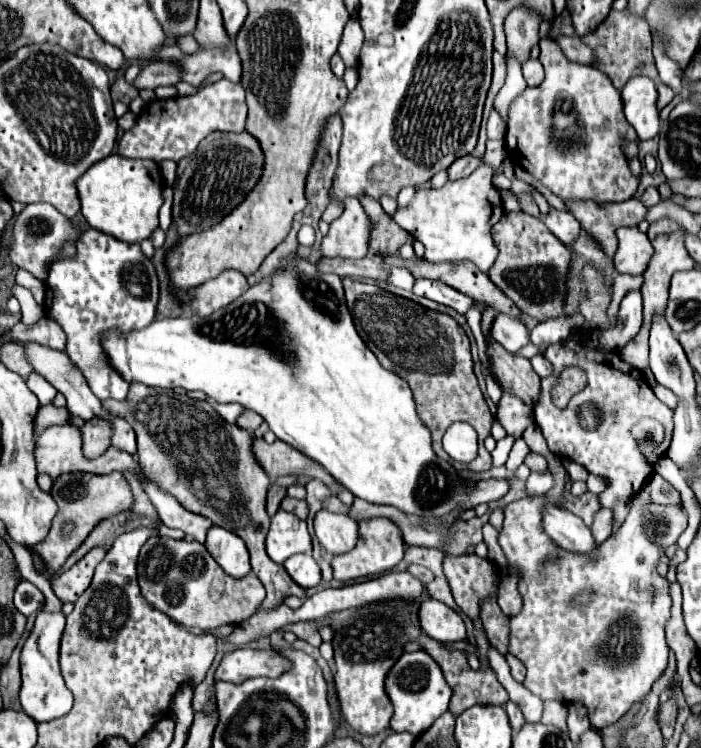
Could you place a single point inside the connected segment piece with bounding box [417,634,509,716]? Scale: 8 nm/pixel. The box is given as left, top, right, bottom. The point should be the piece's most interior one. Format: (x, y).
(482, 687)

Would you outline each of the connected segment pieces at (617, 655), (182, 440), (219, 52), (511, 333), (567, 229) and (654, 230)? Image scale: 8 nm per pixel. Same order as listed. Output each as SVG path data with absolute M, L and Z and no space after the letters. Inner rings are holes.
M531 424L523 440L529 448L541 454L547 460L549 472L553 474L555 486L543 494L533 498L521 498L505 506L505 520L503 528L499 530L499 546L509 562L509 566L517 568L519 574L519 592L523 598L523 608L517 616L511 618L511 636L509 636L509 654L517 656L525 668L527 676L523 686L539 696L541 700L561 700L561 702L581 702L587 712L589 720L597 728L605 728L615 724L639 698L643 698L653 682L665 670L669 646L665 640L665 624L671 610L671 596L669 596L669 582L667 578L657 574L657 562L661 550L645 536L645 504L651 504L651 498L645 490L637 494L633 500L633 508L619 528L617 536L605 540L597 552L597 560L589 560L585 556L577 556L573 552L561 550L543 530L543 510L547 506L563 506L563 492L567 482L567 470L561 466L559 456L555 456L539 430L537 424ZM583 592L591 594L587 604L575 602L575 598Z
M131 382L123 402L101 400L101 404L113 416L127 420L135 430L139 464L149 482L179 500L185 510L209 518L215 526L235 532L245 542L253 572L267 590L261 608L275 608L289 594L301 600L307 596L305 588L295 584L285 568L269 560L265 552L265 536L271 520L265 512L265 496L271 480L253 454L251 432L225 422L207 400L175 396L173 390L149 388L141 382Z
M235 42L225 48L199 48L197 54L183 54L177 46L165 44L159 58L173 58L183 64L183 80L191 86L201 86L213 72L221 72L231 82L241 82L241 58Z
M497 316L491 328L491 336L507 350L507 352L519 352L525 348L529 340L529 330L519 320L509 320L509 316Z
M551 208L549 214L543 218L543 222L569 248L579 238L581 224L579 224L579 220L573 214L567 214L567 212L561 212L557 208Z
M659 220L659 222L655 222L655 224L649 226L647 236L653 240L657 234L669 234L669 232L673 232L677 228L679 228L679 224L673 222L673 220Z

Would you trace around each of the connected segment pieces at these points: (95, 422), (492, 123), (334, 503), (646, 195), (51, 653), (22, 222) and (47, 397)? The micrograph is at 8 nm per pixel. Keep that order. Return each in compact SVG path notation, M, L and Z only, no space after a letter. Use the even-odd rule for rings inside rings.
M93 418L81 428L81 432L83 432L83 452L89 458L97 458L101 452L105 452L105 448L111 446L113 426L109 424L109 420Z
M495 110L489 114L489 120L487 120L487 136L489 138L501 138L501 140L505 138L505 124Z
M331 496L323 503L323 508L340 514L348 514L350 506L343 504L337 496Z
M647 188L643 194L641 194L641 198L639 198L647 208L651 208L651 206L655 206L655 204L659 204L661 202L661 196L659 196L659 192L657 192L657 188Z
M39 612L35 626L21 650L21 690L19 690L19 702L23 710L35 720L35 722L47 722L65 716L73 706L73 696L69 688L63 682L61 670L59 670L59 640L61 632L65 628L65 616L63 614L49 614Z
M27 204L15 218L9 258L15 266L29 270L35 278L45 280L45 260L55 256L65 242L77 242L79 234L81 232L71 224L71 220L65 220L65 216L61 216L51 204Z
M31 372L31 374L29 374L27 386L29 386L29 390L35 392L35 396L39 398L39 404L41 404L41 406L51 404L51 400L53 400L55 394L57 394L57 390L55 390L43 376L39 376L37 372Z

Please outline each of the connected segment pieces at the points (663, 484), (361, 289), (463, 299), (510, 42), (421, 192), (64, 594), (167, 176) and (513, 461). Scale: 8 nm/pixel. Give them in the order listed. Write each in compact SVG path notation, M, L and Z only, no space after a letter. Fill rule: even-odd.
M653 472L649 476L645 488L649 490L649 494L651 494L655 504L679 504L681 502L679 492L671 490L671 484L659 472Z
M343 278L343 286L353 324L367 348L377 356L385 370L395 372L409 384L417 404L417 414L431 432L435 454L451 460L445 450L441 450L441 438L453 422L469 422L479 434L479 456L471 464L457 464L453 460L453 466L457 471L489 470L492 458L491 453L483 448L483 440L491 434L495 418L489 412L473 374L473 360L465 330L449 314L427 310L421 304L395 296L375 284Z
M421 278L421 280L415 280L415 286L413 286L413 292L417 296L423 296L423 298L429 298L429 300L435 300L443 306L449 306L453 310L457 310L459 314L465 314L471 306L473 306L473 298L449 288L447 284L441 284L437 280L427 280L427 278Z
M515 8L505 20L507 34L507 56L517 58L519 64L529 60L531 48L539 42L539 24L541 16L535 16L533 10Z
M479 166L467 178L447 182L441 188L419 186L409 206L399 206L391 216L403 230L425 246L425 258L431 262L445 260L471 260L481 272L487 272L495 258L497 248L491 238L491 228L501 220L501 206L491 203L491 195L497 192L492 184L493 169Z
M93 548L83 560L73 564L69 570L61 572L59 578L49 576L55 596L61 602L75 602L85 592L85 588L91 584L95 566L103 560L103 556L105 556L103 548Z
M163 160L163 162L159 164L159 168L161 168L161 174L163 174L165 184L167 184L167 186L171 186L171 184L173 184L173 180L175 180L175 170L177 170L177 164L175 164L173 160Z
M519 440L519 442L515 442L515 446L513 446L513 450L511 450L511 454L509 454L509 462L505 464L509 470L517 470L521 464L523 464L523 460L525 460L525 456L529 454L529 448L527 448L527 444L523 442L523 440Z

